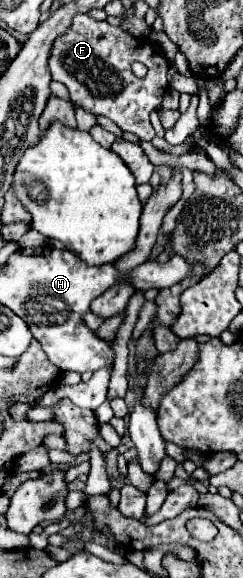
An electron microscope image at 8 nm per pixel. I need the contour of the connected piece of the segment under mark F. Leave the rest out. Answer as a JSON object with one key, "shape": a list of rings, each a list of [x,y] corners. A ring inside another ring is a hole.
{"shape":[[[76,16],[70,30],[54,42],[48,64],[52,80],[62,82],[68,88],[70,100],[76,106],[94,116],[110,118],[124,132],[132,132],[140,140],[152,140],[156,136],[150,124],[150,112],[160,106],[162,96],[168,90],[166,72],[170,68],[170,62],[156,46],[130,36],[120,26],[110,26],[92,16]],[[134,60],[146,64],[148,74],[144,78],[134,76]]]}

